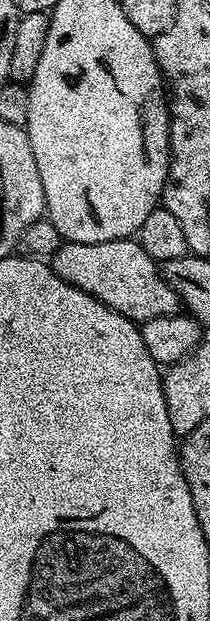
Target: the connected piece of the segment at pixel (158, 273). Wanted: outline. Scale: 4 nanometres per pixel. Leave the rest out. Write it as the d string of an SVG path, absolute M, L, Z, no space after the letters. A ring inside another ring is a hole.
M134 238L114 239L100 243L64 242L59 252L51 256L50 265L69 285L89 293L119 311L127 319L142 325L153 317L173 315L180 310L181 300L156 263Z

